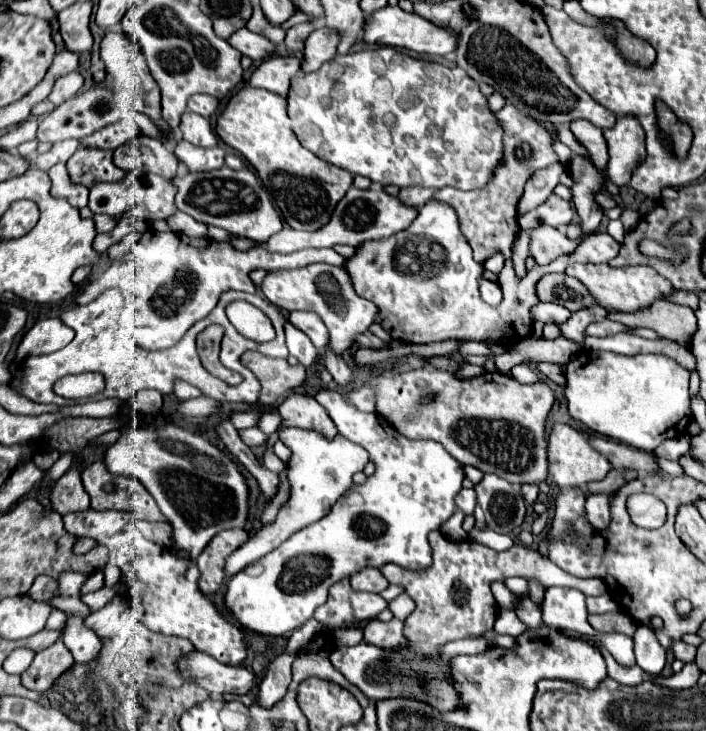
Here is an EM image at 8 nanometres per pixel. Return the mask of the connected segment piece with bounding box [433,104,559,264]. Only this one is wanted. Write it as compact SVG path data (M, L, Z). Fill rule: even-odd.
M505 104L495 114L495 118L499 120L505 132L503 158L495 168L491 180L487 182L487 186L481 190L469 190L469 192L461 192L457 188L439 188L433 196L435 200L449 204L457 212L459 228L467 238L469 246L473 248L473 258L479 264L483 264L497 250L501 250L505 258L511 258L511 248L519 232L515 206L523 194L523 186L535 170L547 168L559 162L557 154L551 148L553 134L549 134L539 122L533 122L533 118L521 114L515 106L509 106L509 104Z

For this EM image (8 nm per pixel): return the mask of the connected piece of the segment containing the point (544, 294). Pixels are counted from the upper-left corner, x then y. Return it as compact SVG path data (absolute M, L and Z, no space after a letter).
M545 274L537 282L535 290L541 302L555 302L571 312L577 312L585 306L595 306L593 296L587 294L585 286L581 286L577 278L569 278L567 274Z

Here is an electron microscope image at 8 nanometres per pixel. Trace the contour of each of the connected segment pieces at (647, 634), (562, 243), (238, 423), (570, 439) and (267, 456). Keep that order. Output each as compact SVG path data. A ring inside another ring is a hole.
M639 626L635 636L633 636L633 642L635 642L635 658L637 658L637 666L643 668L647 674L659 674L665 666L665 648L657 642L655 634L645 628L645 626Z
M543 224L533 228L529 232L529 238L531 238L529 254L533 256L533 260L537 264L549 264L549 262L553 262L559 256L569 254L581 242L581 238L579 240L569 240L559 230L555 230L551 226L543 226Z
M237 412L231 416L231 422L237 430L245 430L245 428L255 428L259 422L259 416L253 412Z
M555 424L551 428L547 438L547 460L549 460L549 474L559 488L573 488L593 480L601 480L611 470L609 460L589 444L589 438L567 424Z
M275 432L275 434L271 434L271 438L269 438L269 440L267 442L266 451L263 455L263 463L267 469L279 474L286 468L286 466L273 453L272 448L273 448L273 445L275 444L275 442L277 442L277 440L279 440L279 438L277 438L277 432Z

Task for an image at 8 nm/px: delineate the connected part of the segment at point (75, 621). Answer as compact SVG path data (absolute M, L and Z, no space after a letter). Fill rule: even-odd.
M69 616L63 642L69 646L77 664L91 664L99 658L103 648L103 640L93 630L89 630L79 616Z

